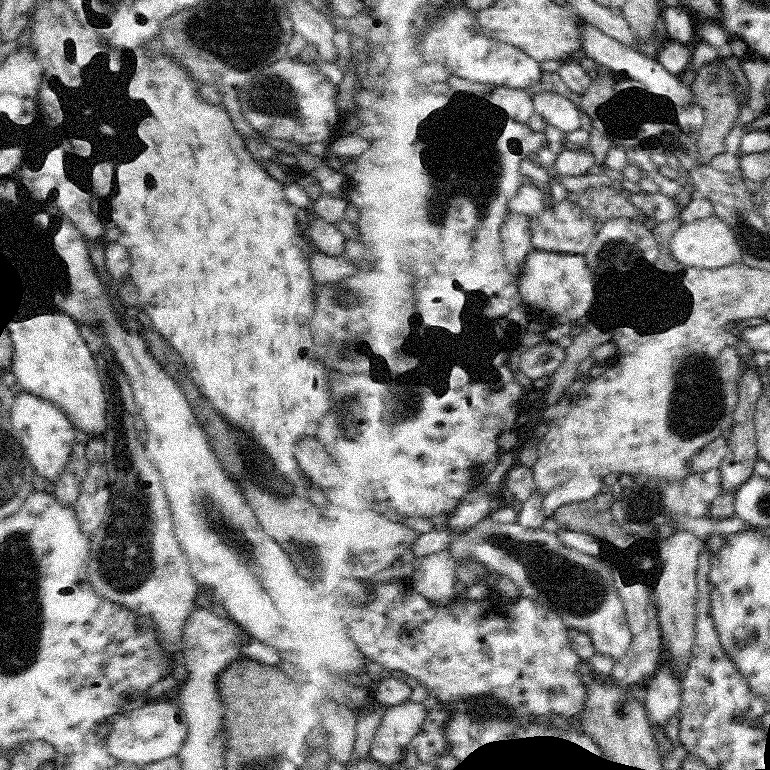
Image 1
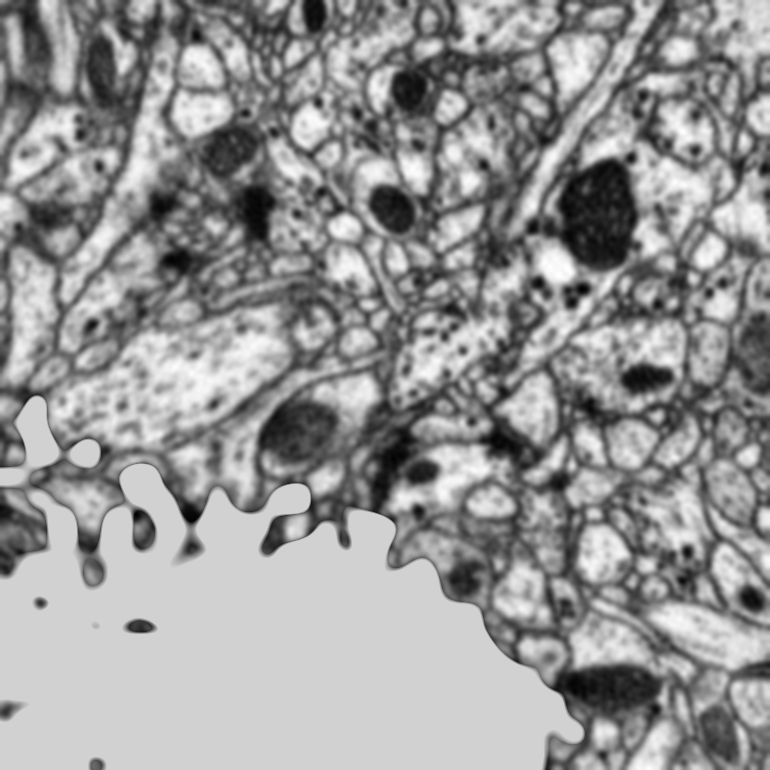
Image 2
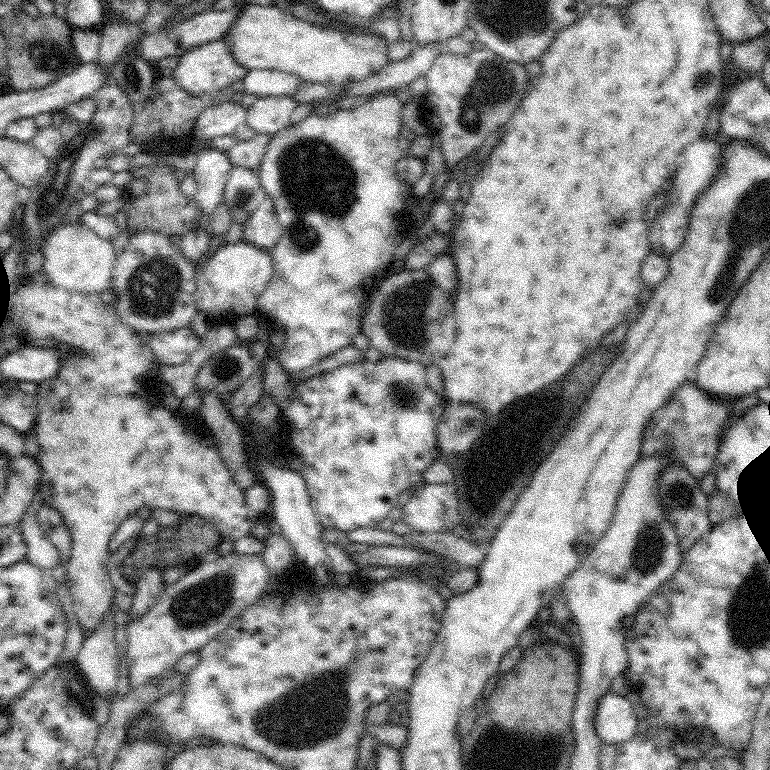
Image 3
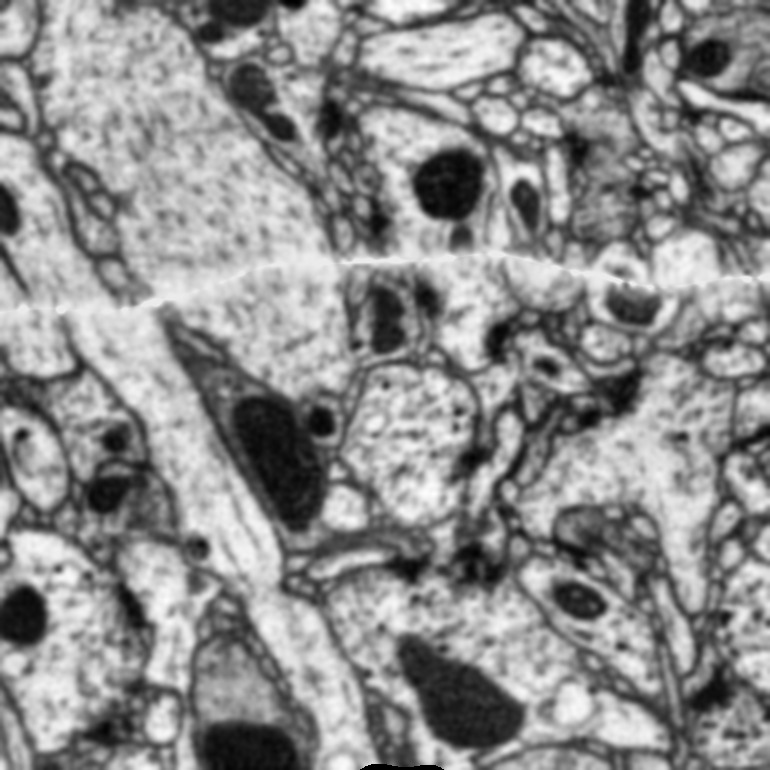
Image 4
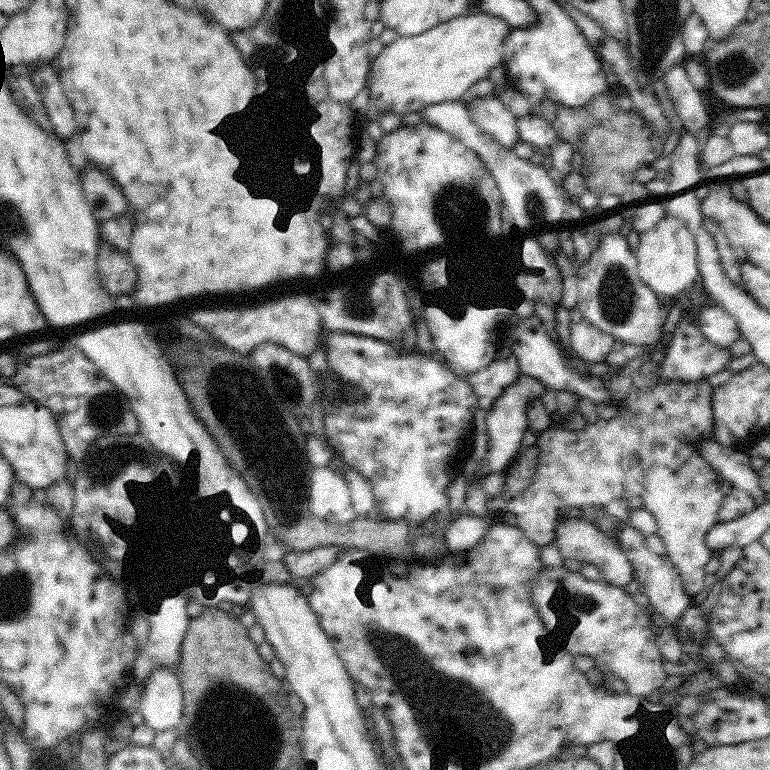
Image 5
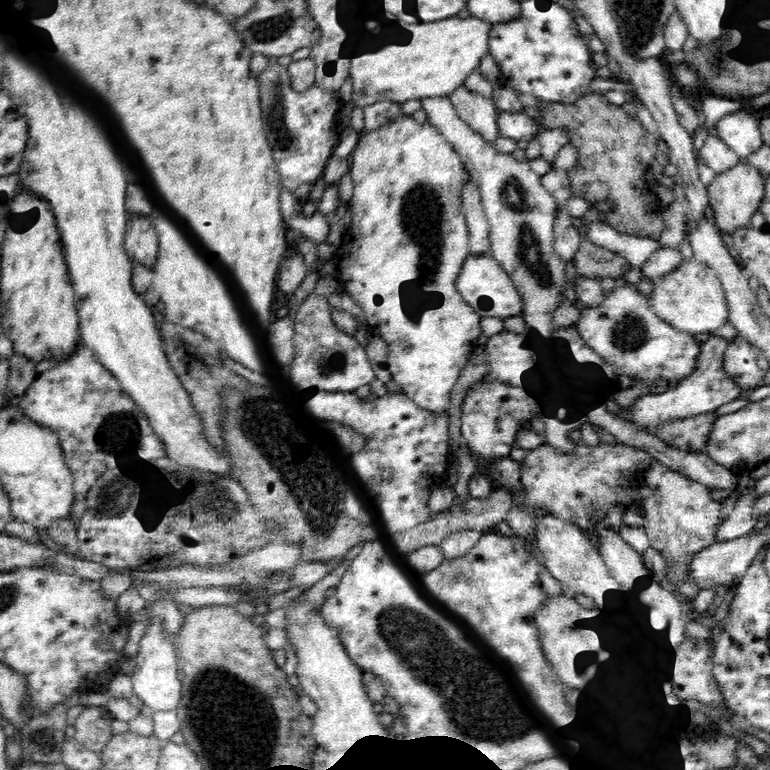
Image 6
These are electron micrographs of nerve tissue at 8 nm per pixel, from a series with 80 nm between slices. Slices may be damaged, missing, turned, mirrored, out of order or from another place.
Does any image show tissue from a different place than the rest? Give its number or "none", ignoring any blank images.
2

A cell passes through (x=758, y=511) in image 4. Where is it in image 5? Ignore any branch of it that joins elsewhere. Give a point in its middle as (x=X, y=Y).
(x=734, y=466)

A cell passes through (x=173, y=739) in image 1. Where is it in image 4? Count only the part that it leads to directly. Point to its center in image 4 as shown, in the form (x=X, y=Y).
(x=162, y=719)

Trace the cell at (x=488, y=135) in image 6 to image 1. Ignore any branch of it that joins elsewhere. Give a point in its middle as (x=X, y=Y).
(x=516, y=104)

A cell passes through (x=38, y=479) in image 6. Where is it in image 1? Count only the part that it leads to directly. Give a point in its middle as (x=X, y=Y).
(x=48, y=434)

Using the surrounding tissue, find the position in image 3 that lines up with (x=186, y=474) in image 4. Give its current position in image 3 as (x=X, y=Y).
(x=596, y=474)

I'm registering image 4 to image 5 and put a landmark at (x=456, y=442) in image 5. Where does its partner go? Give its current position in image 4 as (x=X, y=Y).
(x=461, y=445)

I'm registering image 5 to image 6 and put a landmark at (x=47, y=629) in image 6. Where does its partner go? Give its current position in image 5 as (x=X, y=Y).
(x=53, y=640)

